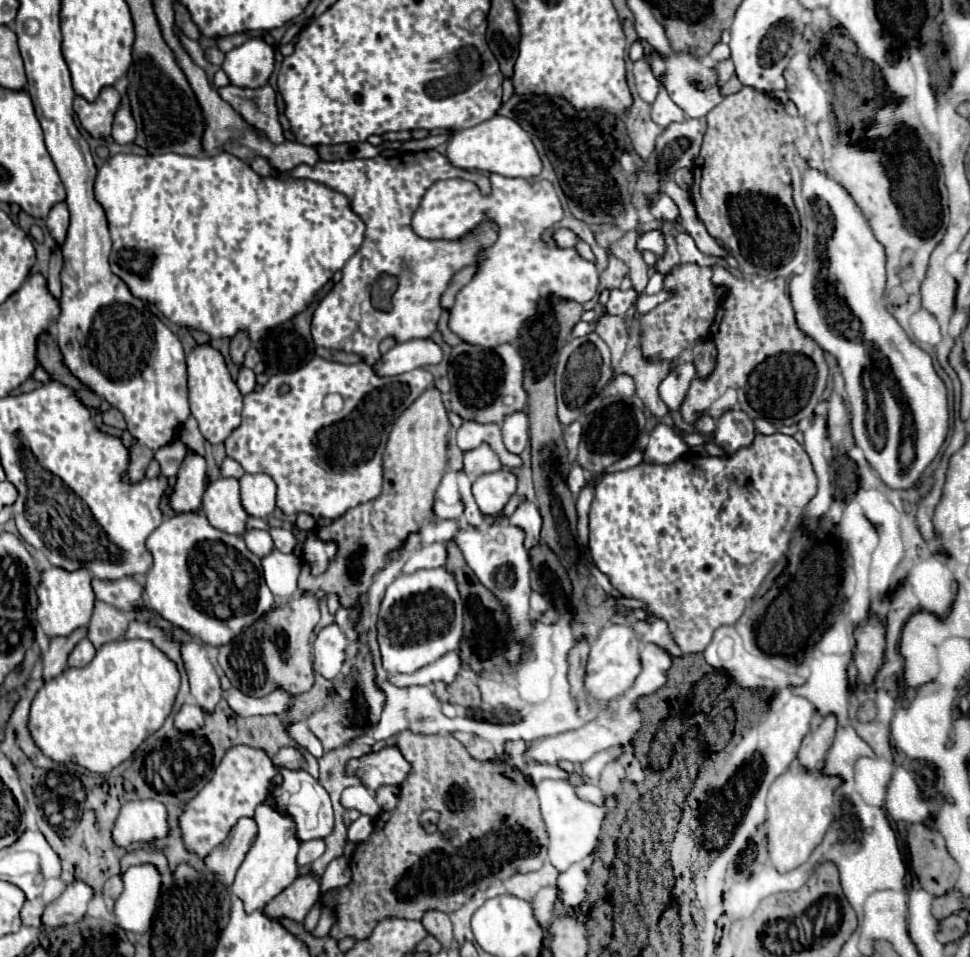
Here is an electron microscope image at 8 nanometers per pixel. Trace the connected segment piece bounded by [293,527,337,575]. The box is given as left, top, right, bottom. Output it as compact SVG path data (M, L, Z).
M293 527L293 535L297 539L297 555L301 555L303 563L311 567L311 575L323 575L337 555L337 543L335 541L323 541L313 531L301 531Z

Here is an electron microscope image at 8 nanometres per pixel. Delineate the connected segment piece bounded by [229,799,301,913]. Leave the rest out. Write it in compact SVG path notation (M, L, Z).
M273 799L255 809L255 823L257 823L257 837L253 839L229 889L233 897L241 897L245 913L263 909L279 891L283 891L287 885L293 883L293 879L299 877L295 857L301 841L295 839L295 823L291 823L287 815L279 815L277 811L273 811Z

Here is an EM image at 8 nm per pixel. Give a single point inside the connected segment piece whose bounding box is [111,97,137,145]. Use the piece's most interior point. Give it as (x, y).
(124, 127)

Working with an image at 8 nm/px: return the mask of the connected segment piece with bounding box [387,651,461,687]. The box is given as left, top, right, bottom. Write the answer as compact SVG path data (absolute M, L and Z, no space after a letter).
M453 651L453 653L443 655L435 663L419 669L413 675L393 673L393 675L387 677L387 681L393 683L393 685L401 685L401 687L409 687L409 685L431 685L435 681L451 683L459 671L461 671L461 657L459 657L457 651Z

